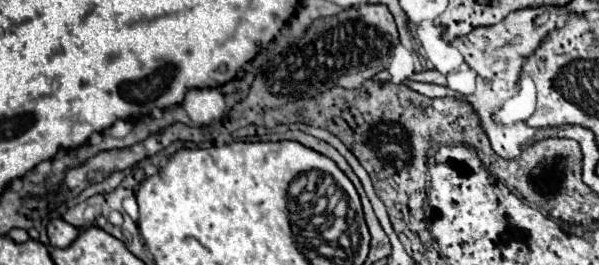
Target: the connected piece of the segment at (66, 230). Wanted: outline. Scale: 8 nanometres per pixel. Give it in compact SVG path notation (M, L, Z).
M57 217L57 219L49 221L47 235L49 235L49 241L53 247L69 247L77 239L79 229L75 225L63 221L61 217Z

